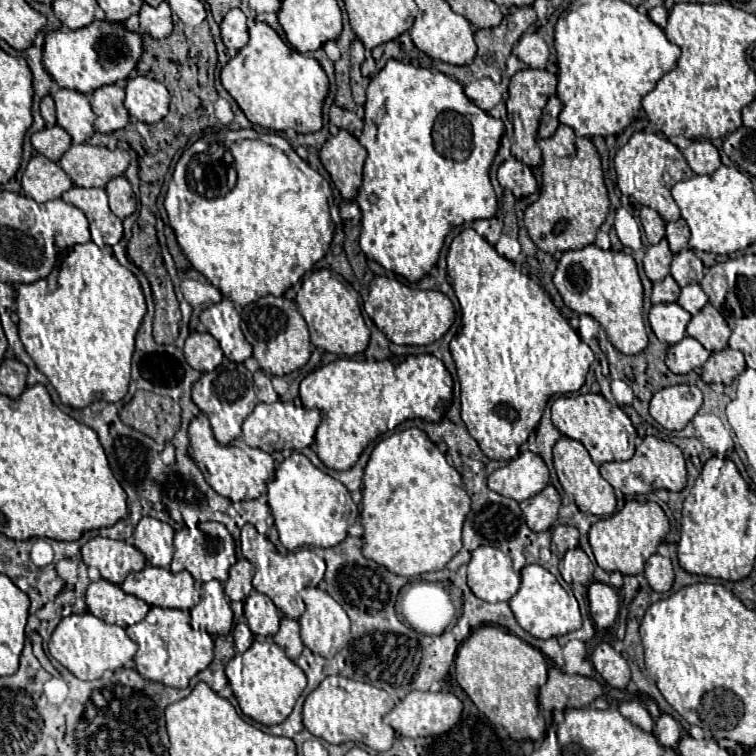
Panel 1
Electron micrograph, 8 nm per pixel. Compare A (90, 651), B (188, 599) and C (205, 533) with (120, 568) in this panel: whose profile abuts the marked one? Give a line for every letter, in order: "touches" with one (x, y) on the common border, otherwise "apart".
A: apart
B: touches (133, 571)
C: apart

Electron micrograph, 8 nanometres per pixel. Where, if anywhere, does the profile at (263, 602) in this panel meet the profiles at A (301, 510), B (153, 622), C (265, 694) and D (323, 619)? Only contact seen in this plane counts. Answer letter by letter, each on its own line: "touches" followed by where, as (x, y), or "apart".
A: apart
B: apart
C: touches (264, 637)
D: apart

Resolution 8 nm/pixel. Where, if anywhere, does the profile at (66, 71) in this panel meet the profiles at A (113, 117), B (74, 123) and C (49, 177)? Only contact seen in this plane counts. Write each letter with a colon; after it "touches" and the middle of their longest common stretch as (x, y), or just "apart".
A: touches (100, 87)
B: touches (75, 89)
C: apart

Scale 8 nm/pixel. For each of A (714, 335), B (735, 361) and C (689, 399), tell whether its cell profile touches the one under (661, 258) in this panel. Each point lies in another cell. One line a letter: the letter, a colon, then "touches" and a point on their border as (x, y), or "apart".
A: apart
B: apart
C: apart

